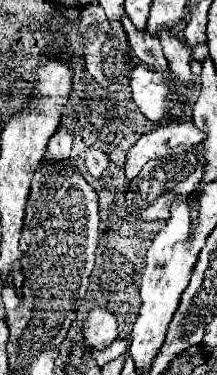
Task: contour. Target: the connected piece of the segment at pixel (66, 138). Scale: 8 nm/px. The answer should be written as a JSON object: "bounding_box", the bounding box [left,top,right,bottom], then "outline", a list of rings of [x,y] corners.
{"bounding_box":[45,128,73,160],"outline":[[[59,128],[51,138],[49,138],[49,146],[45,152],[45,158],[55,160],[55,158],[69,158],[71,152],[71,144],[73,144],[73,134],[65,128]]]}

